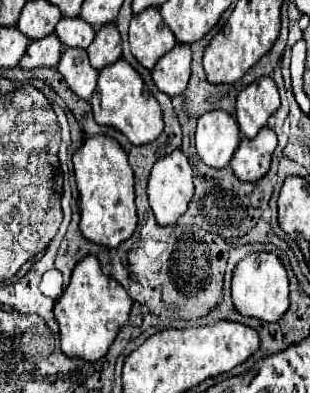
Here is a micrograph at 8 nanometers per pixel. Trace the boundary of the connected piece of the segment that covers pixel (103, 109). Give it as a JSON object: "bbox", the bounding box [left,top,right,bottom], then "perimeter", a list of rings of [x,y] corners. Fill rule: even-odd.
{"bbox":[90,58,164,146],"perimeter":[[[124,58],[116,60],[114,64],[108,64],[106,68],[100,70],[98,88],[92,94],[90,104],[94,110],[94,120],[100,126],[112,126],[112,128],[120,130],[136,146],[148,144],[162,134],[162,128],[164,128],[162,108],[160,108],[158,100],[146,90],[140,74]],[[98,90],[100,90],[100,102],[98,102]]]}

